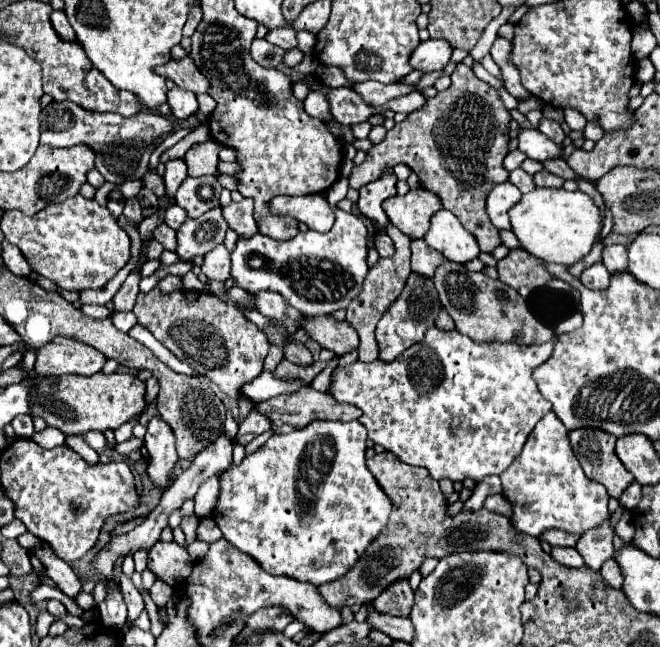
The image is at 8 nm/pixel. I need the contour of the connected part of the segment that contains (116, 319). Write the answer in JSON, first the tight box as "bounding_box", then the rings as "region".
{"bounding_box":[112,311,136,333],"region":[[[132,311],[130,313],[114,313],[112,315],[112,323],[118,325],[118,329],[128,333],[134,327],[134,323],[136,323],[136,315]]]}

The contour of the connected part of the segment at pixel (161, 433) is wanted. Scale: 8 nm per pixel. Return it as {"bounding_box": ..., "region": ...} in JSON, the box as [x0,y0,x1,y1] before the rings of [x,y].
{"bounding_box":[144,415,178,487],"region":[[[156,415],[148,423],[148,431],[144,437],[144,445],[148,449],[148,475],[158,487],[168,487],[170,471],[178,461],[176,455],[176,437],[168,423],[160,415]]]}

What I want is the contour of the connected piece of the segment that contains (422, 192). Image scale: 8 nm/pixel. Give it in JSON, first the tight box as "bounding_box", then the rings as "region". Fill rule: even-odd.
{"bounding_box":[382,189,442,239],"region":[[[410,189],[406,195],[394,195],[382,203],[388,219],[410,239],[422,239],[428,231],[430,217],[442,209],[440,199],[424,189]]]}

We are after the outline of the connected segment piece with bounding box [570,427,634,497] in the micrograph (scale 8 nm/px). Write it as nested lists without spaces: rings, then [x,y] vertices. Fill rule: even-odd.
[[[590,427],[574,429],[570,431],[570,445],[584,473],[594,481],[600,481],[610,497],[620,497],[620,493],[634,481],[632,473],[624,469],[616,455],[614,435]]]

